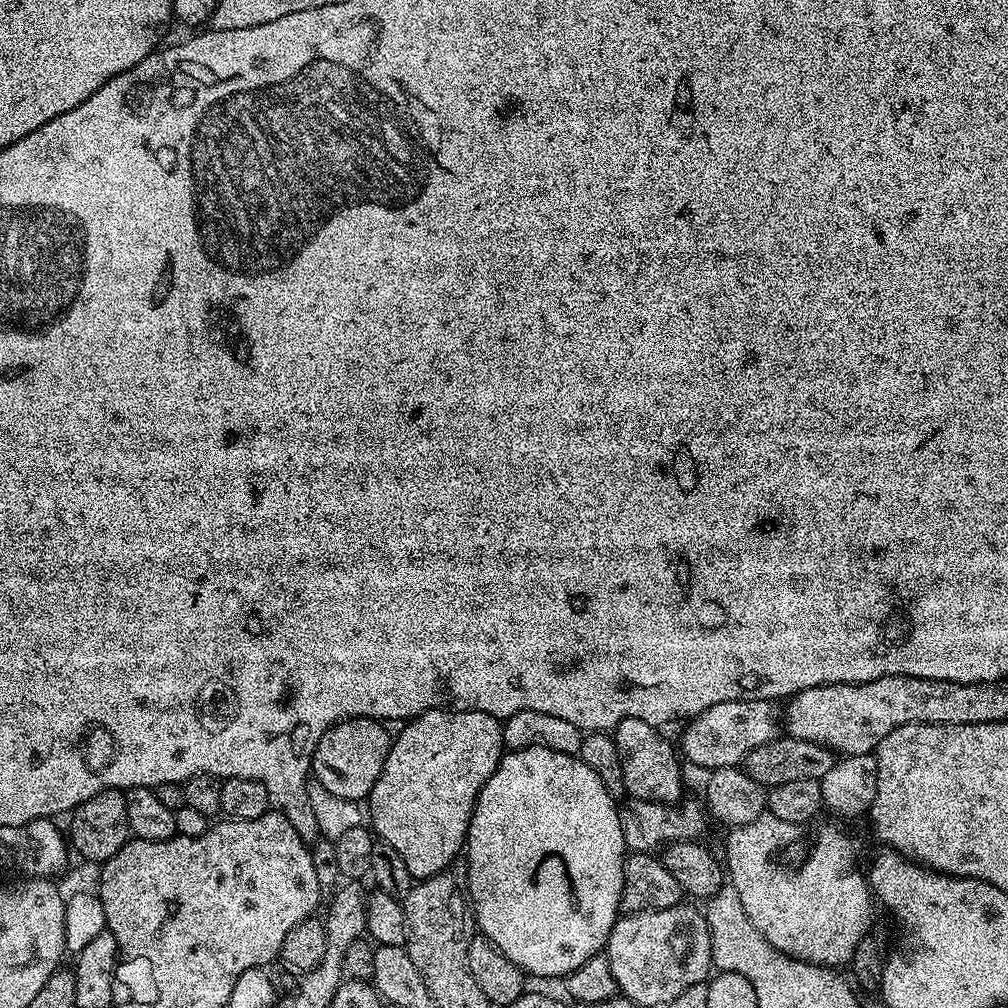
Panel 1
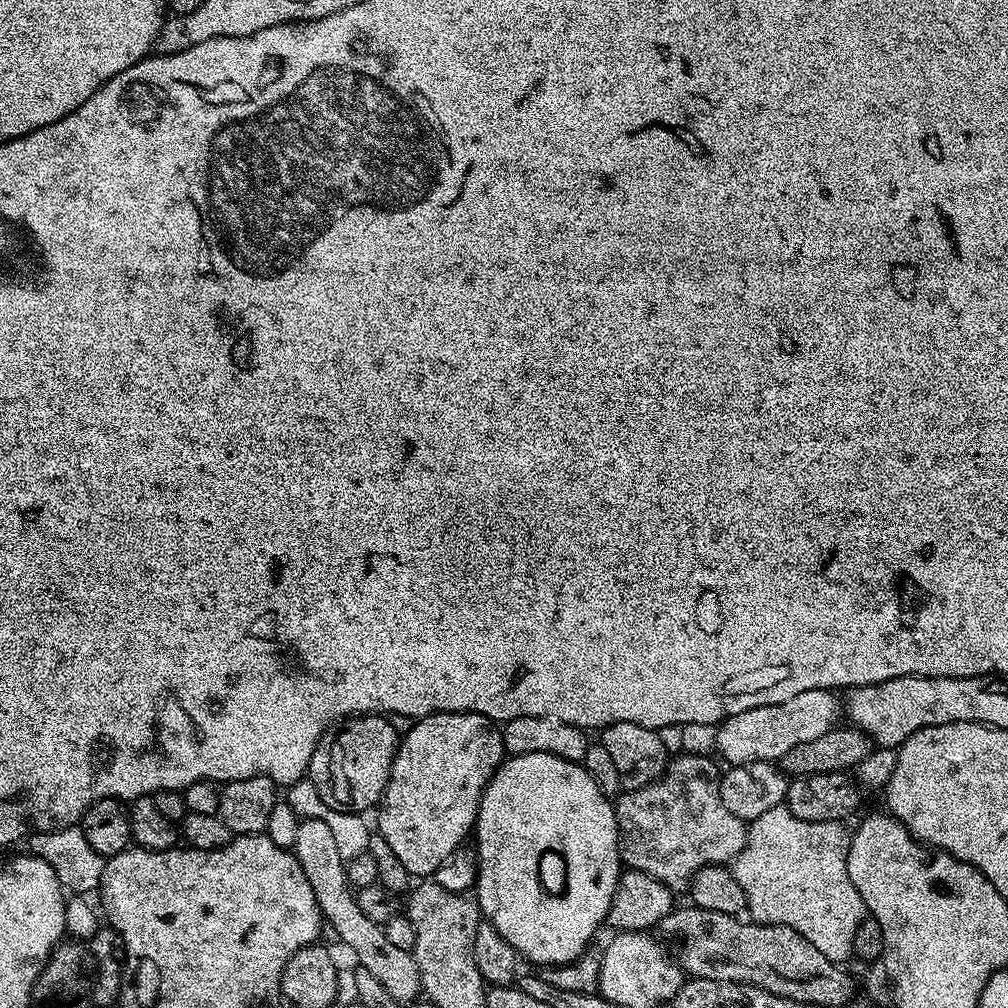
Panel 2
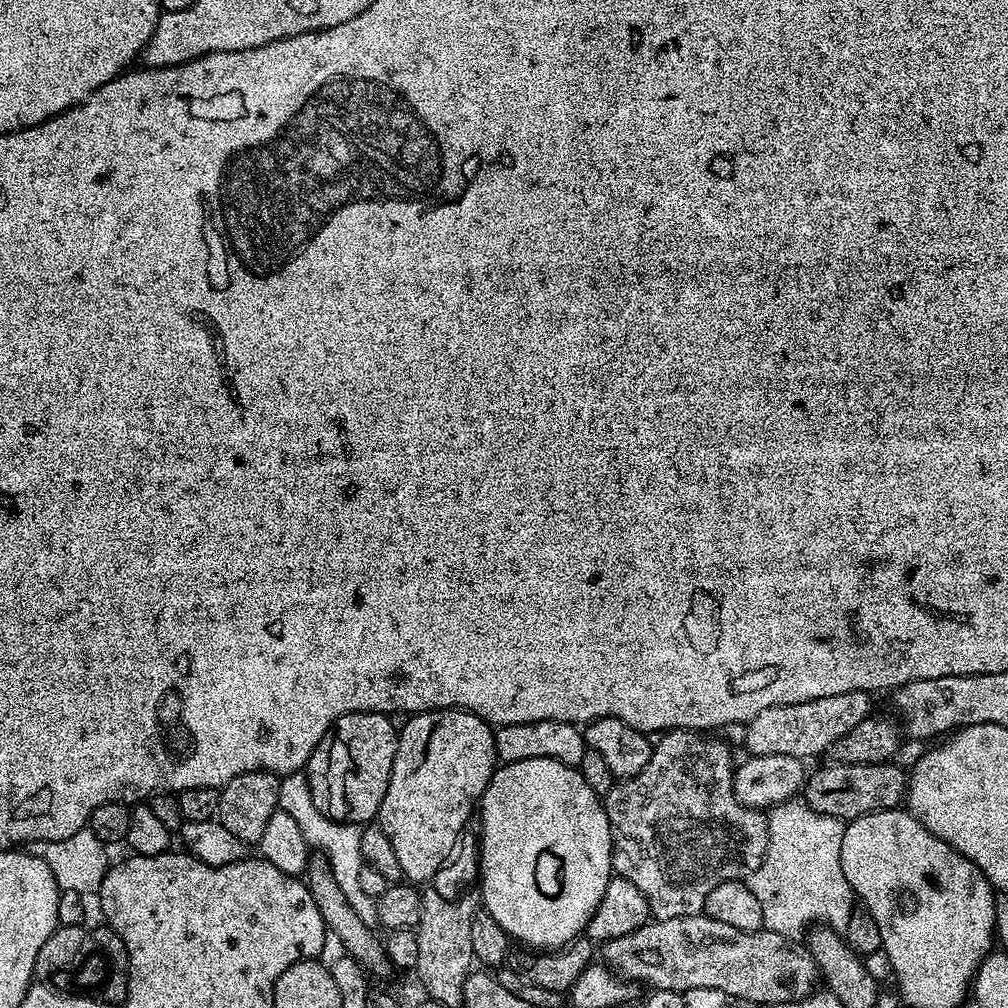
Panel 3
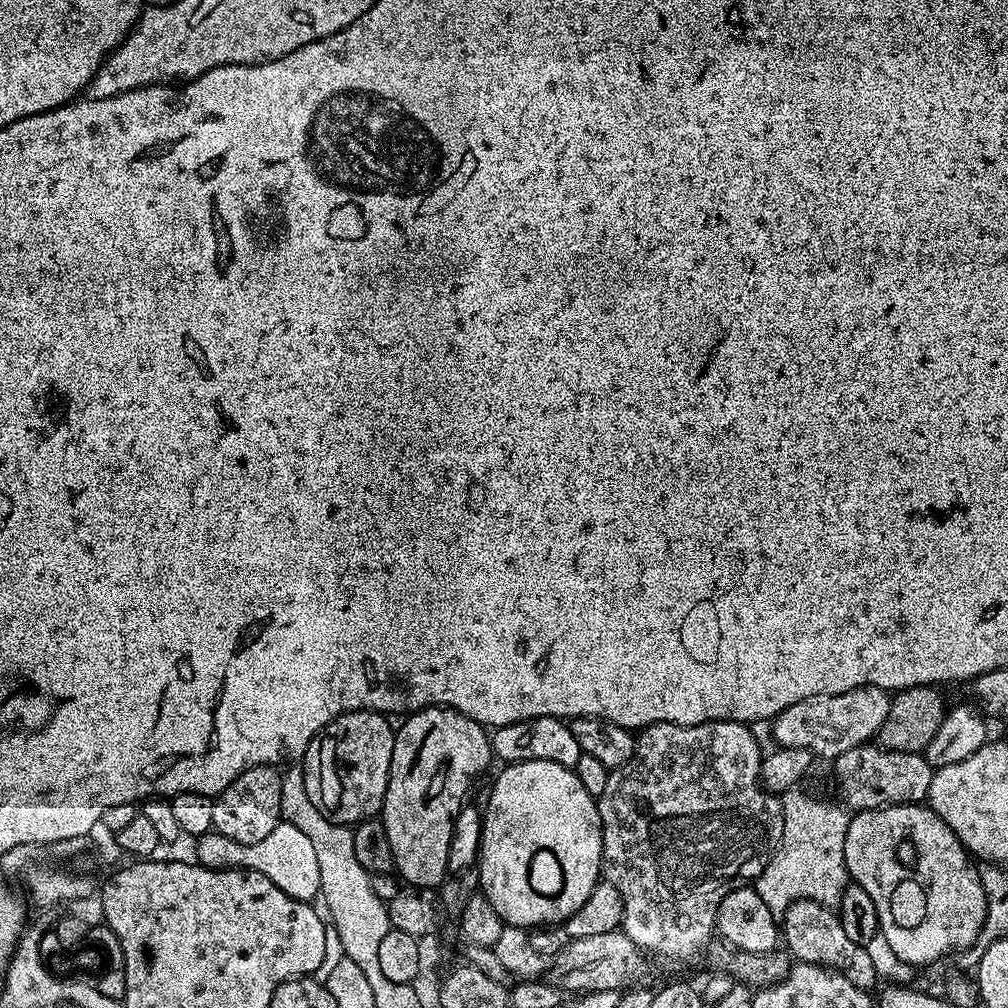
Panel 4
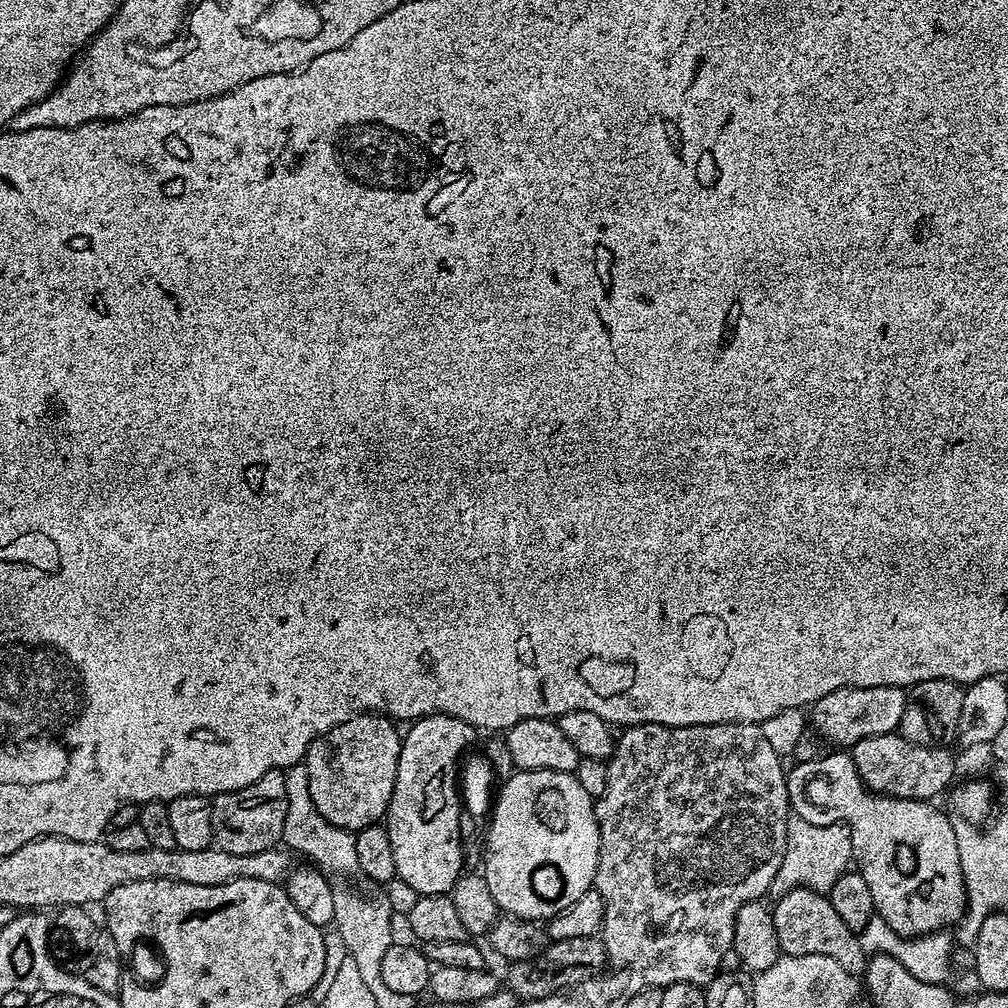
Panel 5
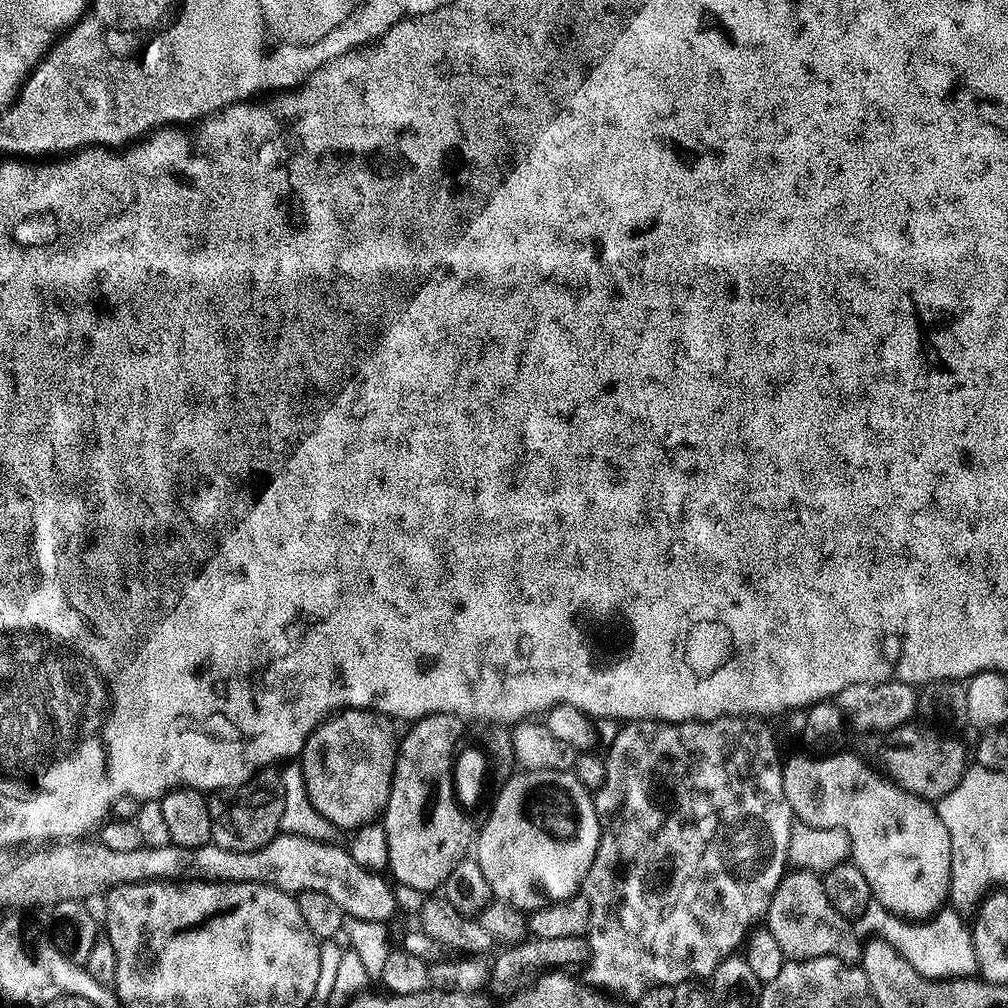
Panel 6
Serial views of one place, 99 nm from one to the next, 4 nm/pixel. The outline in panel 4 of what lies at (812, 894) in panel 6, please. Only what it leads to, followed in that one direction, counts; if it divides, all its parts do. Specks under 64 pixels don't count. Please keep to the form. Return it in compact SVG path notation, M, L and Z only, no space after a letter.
M796 900L782 914L782 940L788 943L787 951L793 961L801 964L822 964L843 974L854 986L865 990L877 987L878 977L870 962L867 947L854 942L842 930L839 915L829 905L813 900Z

